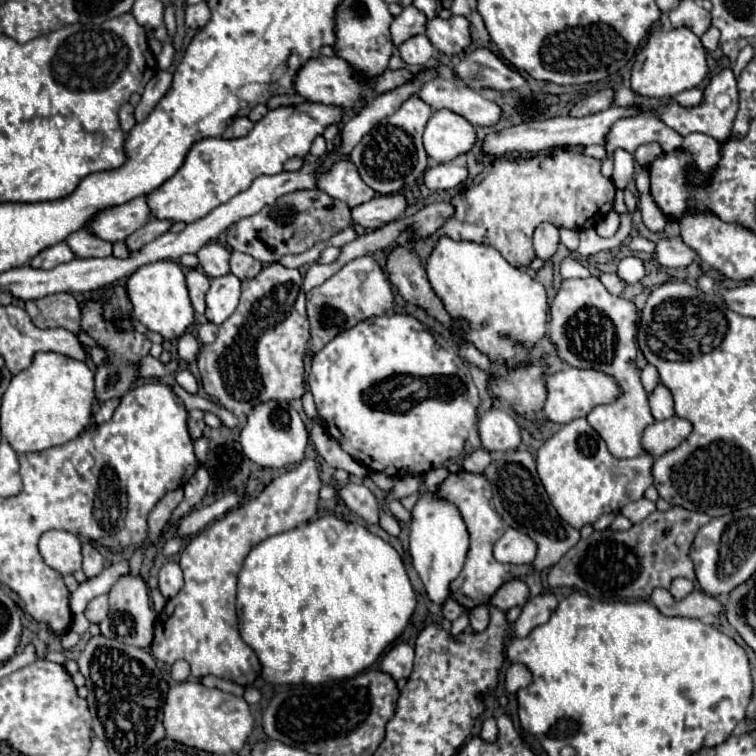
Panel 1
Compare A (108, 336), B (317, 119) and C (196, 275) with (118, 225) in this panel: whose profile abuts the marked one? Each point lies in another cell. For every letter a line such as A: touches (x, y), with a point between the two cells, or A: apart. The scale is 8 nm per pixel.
A: apart
B: touches (148, 207)
C: apart

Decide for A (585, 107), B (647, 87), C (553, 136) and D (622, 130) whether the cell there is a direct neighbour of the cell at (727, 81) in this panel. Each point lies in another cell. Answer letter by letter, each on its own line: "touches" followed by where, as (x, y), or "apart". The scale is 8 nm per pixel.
A: touches (612, 96)
B: touches (645, 95)
C: touches (627, 107)
D: touches (663, 122)

